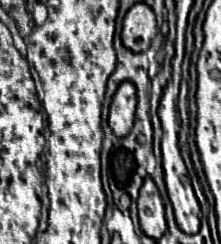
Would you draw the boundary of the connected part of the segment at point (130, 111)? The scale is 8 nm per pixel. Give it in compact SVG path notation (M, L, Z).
M123 82L113 96L109 110L109 126L117 138L123 138L131 132L135 120L135 106L137 106L135 86L131 82Z

